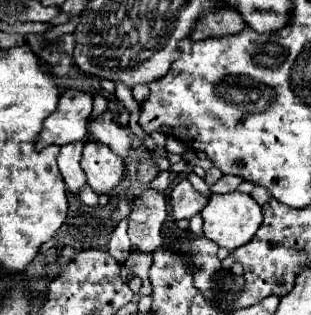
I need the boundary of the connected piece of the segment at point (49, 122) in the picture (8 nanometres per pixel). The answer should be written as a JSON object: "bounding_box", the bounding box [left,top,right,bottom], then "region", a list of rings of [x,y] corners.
{"bounding_box":[36,89,94,149],"region":[[[64,89],[58,109],[44,119],[42,131],[36,139],[36,149],[44,149],[46,145],[68,145],[74,141],[86,139],[86,125],[92,111],[94,97],[90,91],[80,89]]]}

